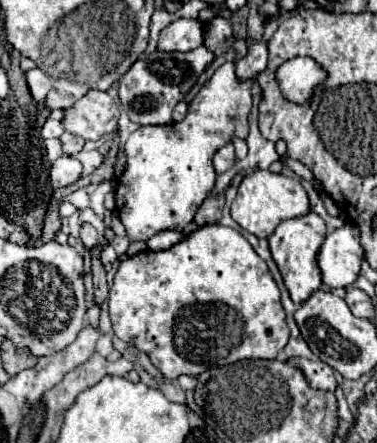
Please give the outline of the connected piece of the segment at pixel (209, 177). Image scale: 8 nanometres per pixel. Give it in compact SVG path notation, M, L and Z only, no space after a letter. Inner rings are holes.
M224 62L214 76L200 88L194 100L188 104L188 114L182 122L164 124L164 126L140 126L136 132L130 134L124 146L126 154L126 168L116 184L116 212L126 228L126 236L130 242L136 240L150 240L150 236L162 230L182 230L186 224L194 220L198 206L208 198L214 188L216 172L212 166L212 156L234 136L242 136L246 140L250 128L250 108L252 108L252 94L250 88L256 78L240 80L234 70L234 62Z

